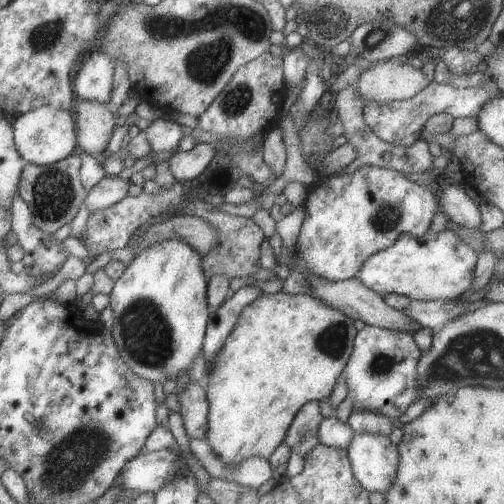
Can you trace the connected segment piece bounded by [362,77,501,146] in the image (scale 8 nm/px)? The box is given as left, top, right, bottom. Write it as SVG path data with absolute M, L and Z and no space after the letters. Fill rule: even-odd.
M493 78L481 86L471 88L452 88L447 84L438 84L431 81L415 96L403 101L391 101L385 104L379 102L366 102L362 106L362 118L365 125L380 140L393 144L393 146L410 146L420 139L420 131L423 124L432 115L449 114L454 118L473 118L477 116L479 108L485 102L491 102L495 96L501 96L499 88L495 86Z

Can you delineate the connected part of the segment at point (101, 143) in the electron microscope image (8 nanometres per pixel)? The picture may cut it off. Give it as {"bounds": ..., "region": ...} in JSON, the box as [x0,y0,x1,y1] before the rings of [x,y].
{"bounds":[73,98,116,159],"region":[[[75,98],[73,107],[77,151],[94,159],[101,157],[111,138],[116,117],[109,112],[106,104],[85,102]]]}

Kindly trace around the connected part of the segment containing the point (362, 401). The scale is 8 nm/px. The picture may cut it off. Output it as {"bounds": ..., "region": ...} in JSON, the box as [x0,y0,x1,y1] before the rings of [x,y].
{"bounds":[341,325,421,418],"region":[[[372,325],[363,326],[361,330],[356,332],[353,350],[341,372],[345,376],[346,396],[351,396],[351,408],[363,408],[367,412],[371,410],[371,412],[377,412],[387,418],[398,418],[409,405],[421,398],[419,386],[417,386],[417,360],[419,360],[419,356],[421,356],[421,352],[409,332],[387,330]]]}

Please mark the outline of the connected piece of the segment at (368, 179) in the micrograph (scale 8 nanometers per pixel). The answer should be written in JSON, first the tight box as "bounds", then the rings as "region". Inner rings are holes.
{"bounds":[295,165,439,282],"region":[[[370,165],[361,166],[355,172],[348,172],[342,176],[331,176],[319,186],[315,184],[306,192],[303,206],[303,223],[299,228],[295,253],[302,258],[305,268],[311,274],[327,282],[354,278],[355,272],[367,256],[389,248],[401,235],[422,239],[429,231],[433,216],[439,212],[432,185],[418,185],[408,180],[401,172]]]}

